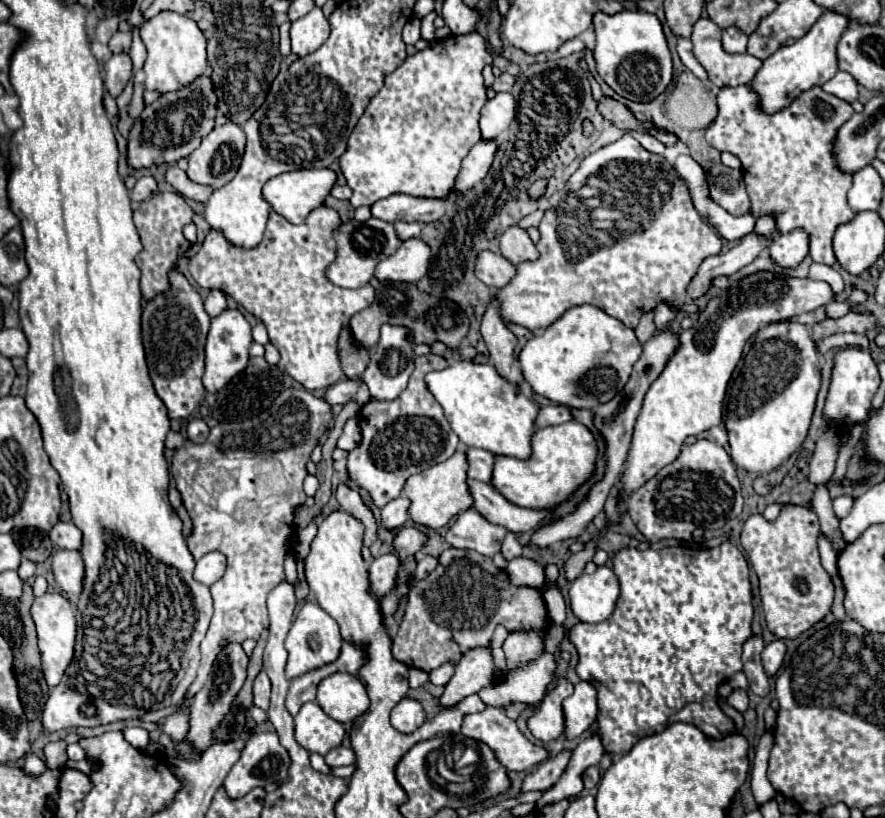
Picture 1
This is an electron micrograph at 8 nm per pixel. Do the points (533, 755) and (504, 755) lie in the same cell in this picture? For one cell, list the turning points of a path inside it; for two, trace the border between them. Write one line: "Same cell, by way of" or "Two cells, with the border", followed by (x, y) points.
Same cell, by way of (518, 754)

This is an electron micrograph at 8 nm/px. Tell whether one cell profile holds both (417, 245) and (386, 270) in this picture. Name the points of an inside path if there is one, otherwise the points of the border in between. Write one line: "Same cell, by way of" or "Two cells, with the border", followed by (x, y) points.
Same cell, by way of (401, 265)

